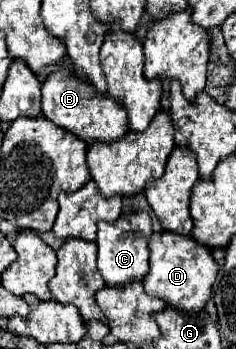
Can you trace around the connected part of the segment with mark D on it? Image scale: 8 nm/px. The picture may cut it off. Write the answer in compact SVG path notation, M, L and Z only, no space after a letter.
M157 231L149 237L149 273L143 283L149 295L163 297L163 301L179 311L199 311L211 297L211 287L217 277L217 263L211 249L193 241L191 235L177 235L171 231Z

